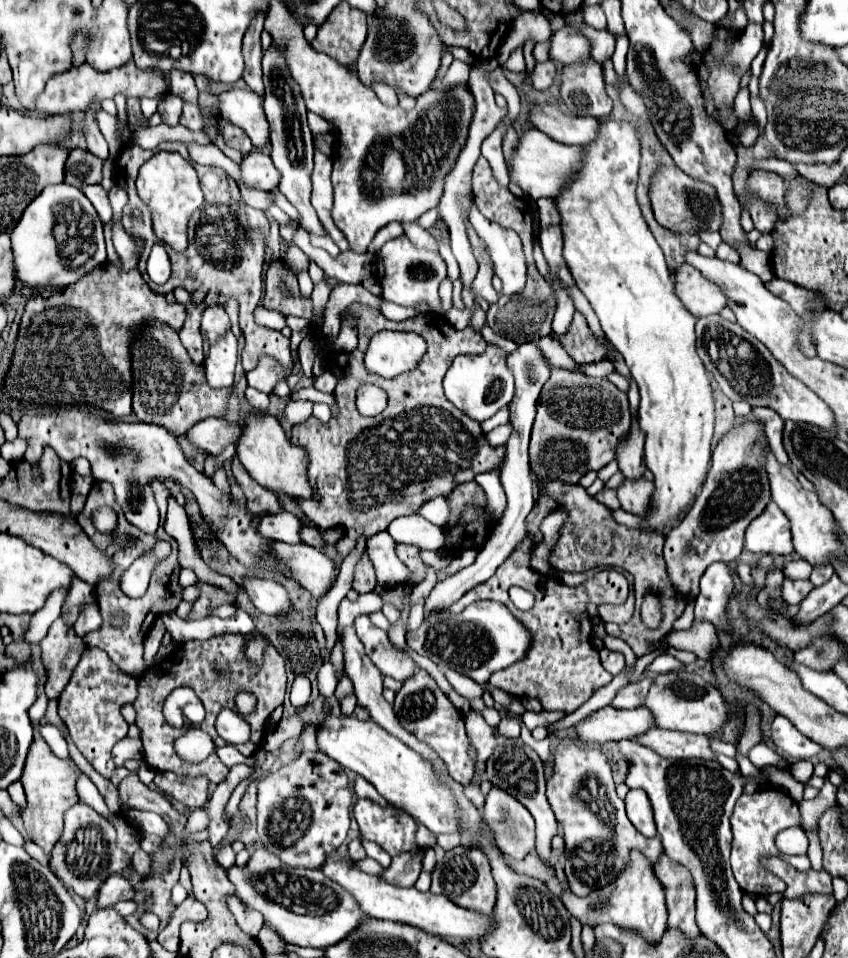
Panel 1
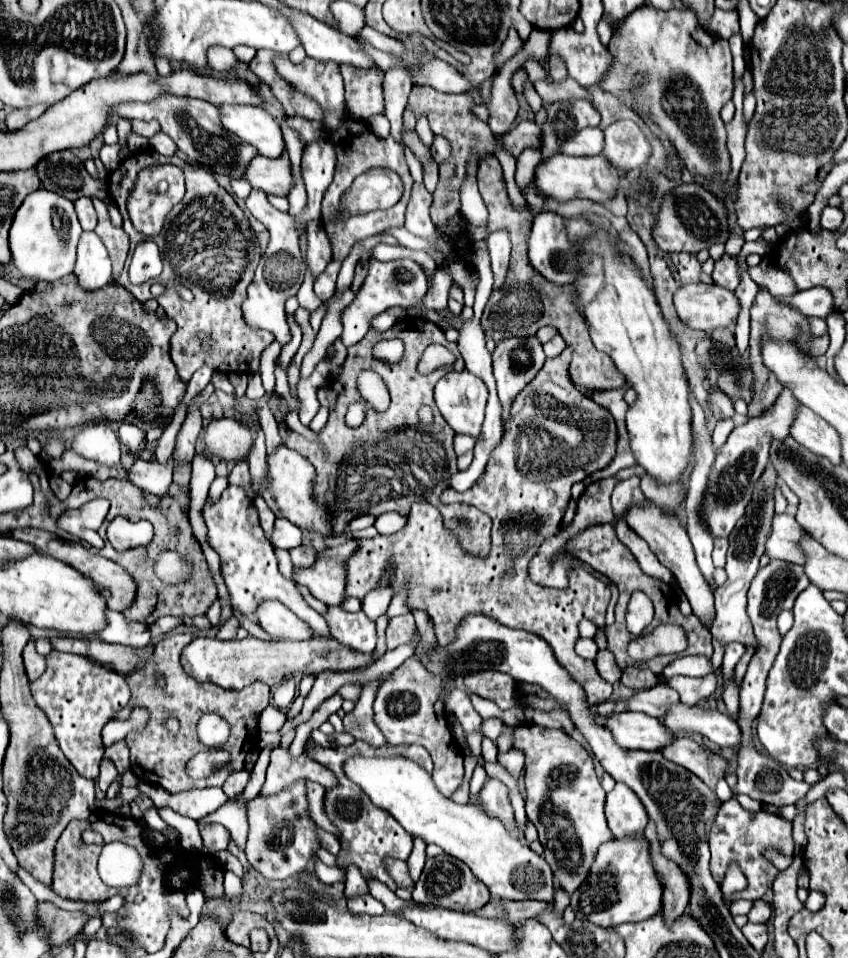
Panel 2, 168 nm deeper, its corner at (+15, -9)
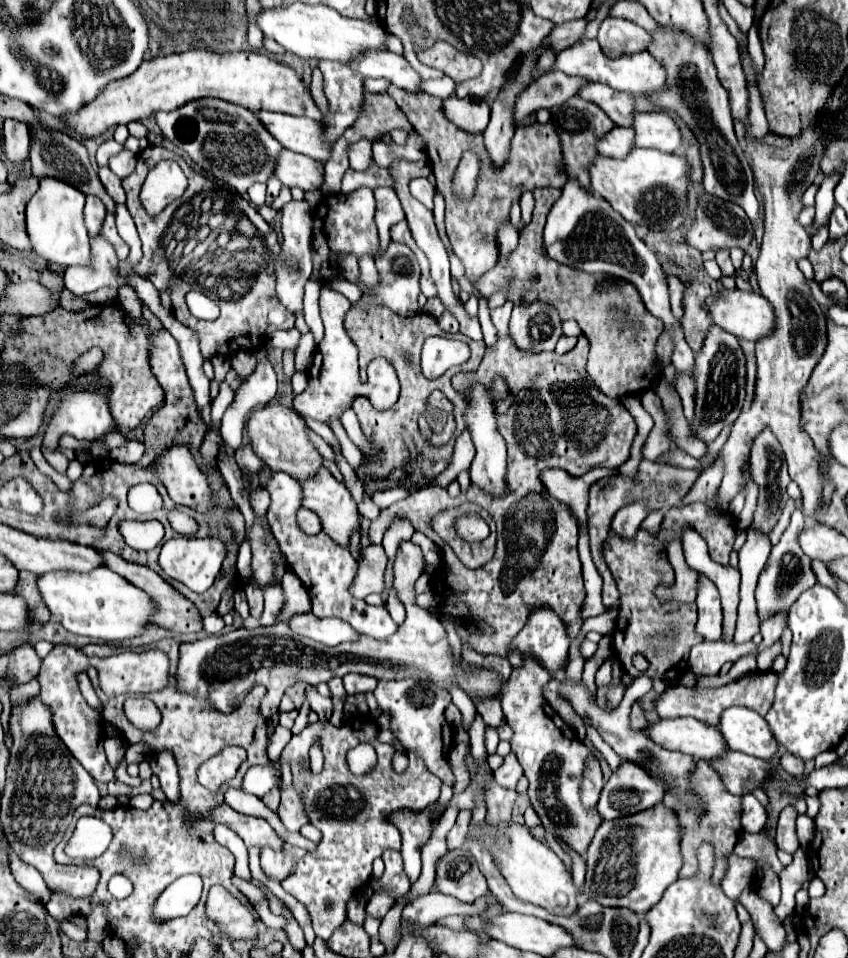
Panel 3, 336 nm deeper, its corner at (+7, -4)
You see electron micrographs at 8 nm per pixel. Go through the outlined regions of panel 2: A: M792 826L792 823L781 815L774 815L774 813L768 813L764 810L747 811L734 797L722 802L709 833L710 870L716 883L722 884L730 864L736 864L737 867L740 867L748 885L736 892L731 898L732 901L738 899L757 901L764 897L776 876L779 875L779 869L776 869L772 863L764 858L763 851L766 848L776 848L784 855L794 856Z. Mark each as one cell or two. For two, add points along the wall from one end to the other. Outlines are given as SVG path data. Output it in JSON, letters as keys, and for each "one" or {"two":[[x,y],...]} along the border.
{"A":"one"}

